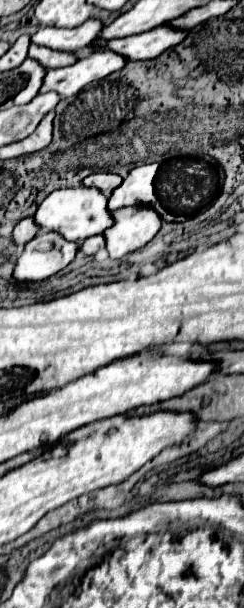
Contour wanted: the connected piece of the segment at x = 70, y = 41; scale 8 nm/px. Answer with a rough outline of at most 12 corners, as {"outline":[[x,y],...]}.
{"outline":[[89,19],[73,29],[43,27],[31,35],[35,45],[55,51],[87,47],[101,31]]}

